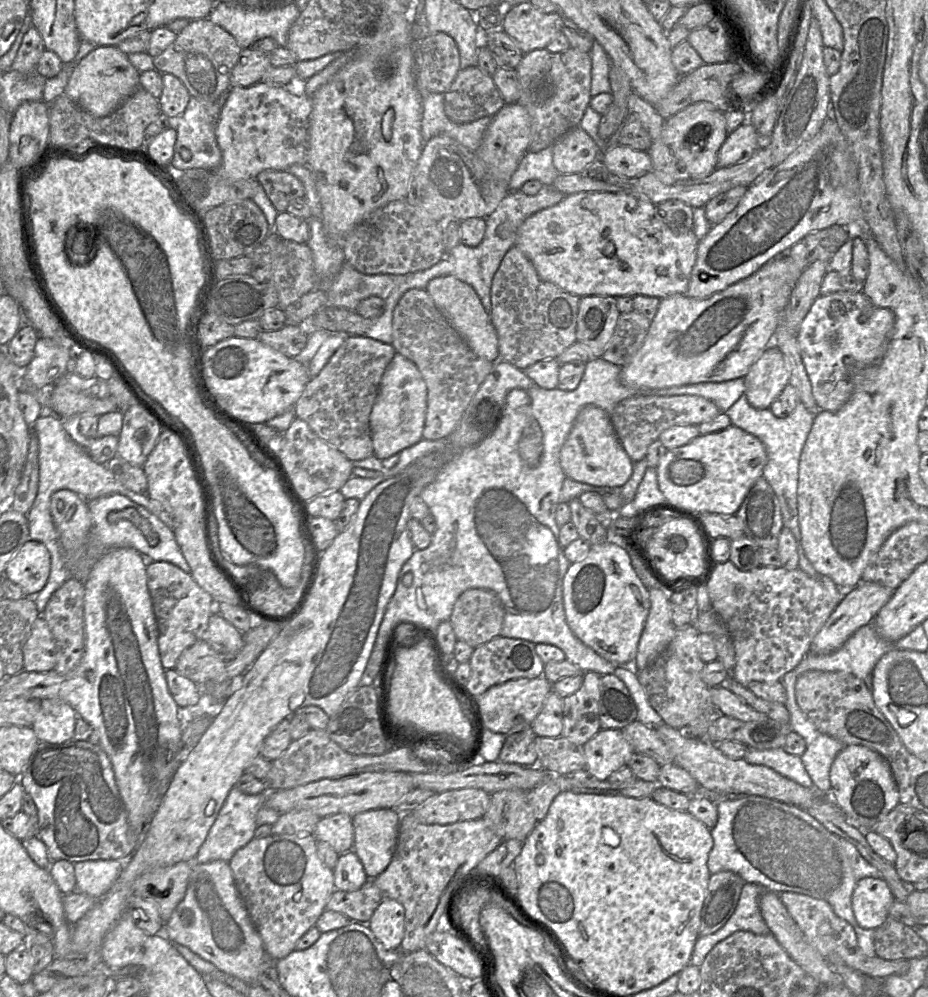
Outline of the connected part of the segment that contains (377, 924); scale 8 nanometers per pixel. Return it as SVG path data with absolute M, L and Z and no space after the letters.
M383 899L369 921L370 929L386 950L400 949L405 934L405 909L393 899Z

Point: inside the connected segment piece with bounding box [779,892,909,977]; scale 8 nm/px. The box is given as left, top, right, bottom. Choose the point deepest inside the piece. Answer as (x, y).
(834, 938)

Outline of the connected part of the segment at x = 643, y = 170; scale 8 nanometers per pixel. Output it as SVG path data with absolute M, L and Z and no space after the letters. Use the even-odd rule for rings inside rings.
M616 145L601 152L607 169L619 176L634 178L652 171L652 161L647 151L637 151L628 146Z

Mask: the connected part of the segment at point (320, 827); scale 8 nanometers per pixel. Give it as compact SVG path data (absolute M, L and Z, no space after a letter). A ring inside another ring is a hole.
M334 814L321 818L313 833L317 841L327 842L339 855L353 850L353 817Z

